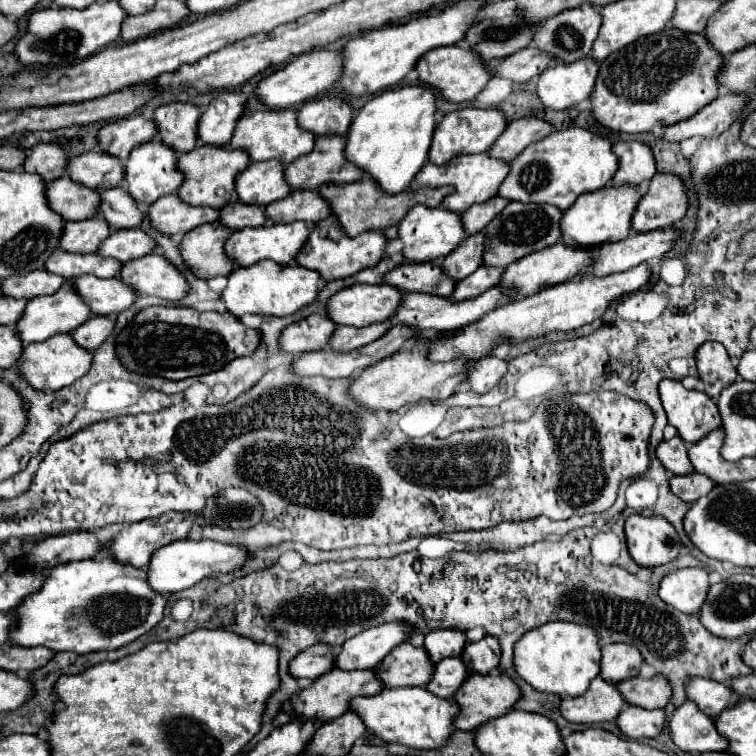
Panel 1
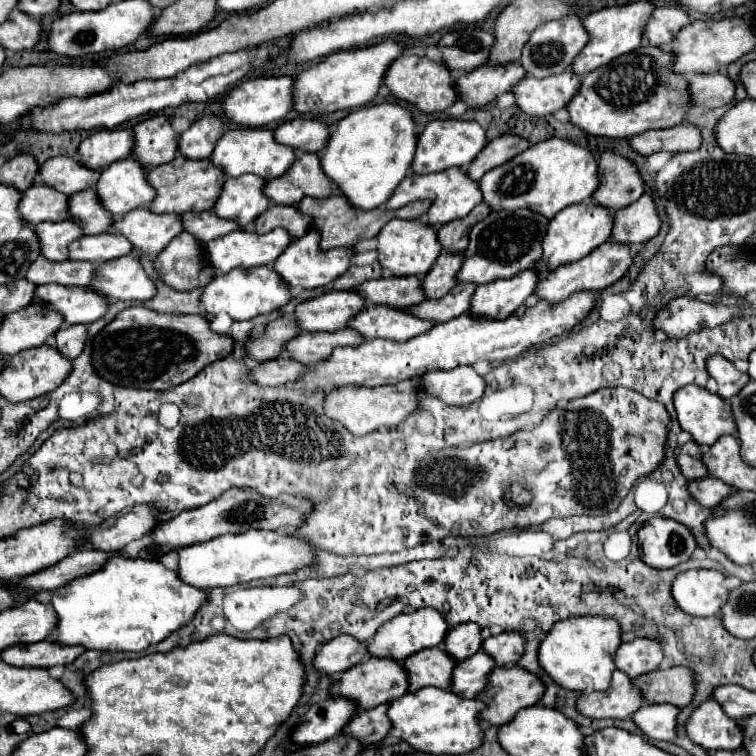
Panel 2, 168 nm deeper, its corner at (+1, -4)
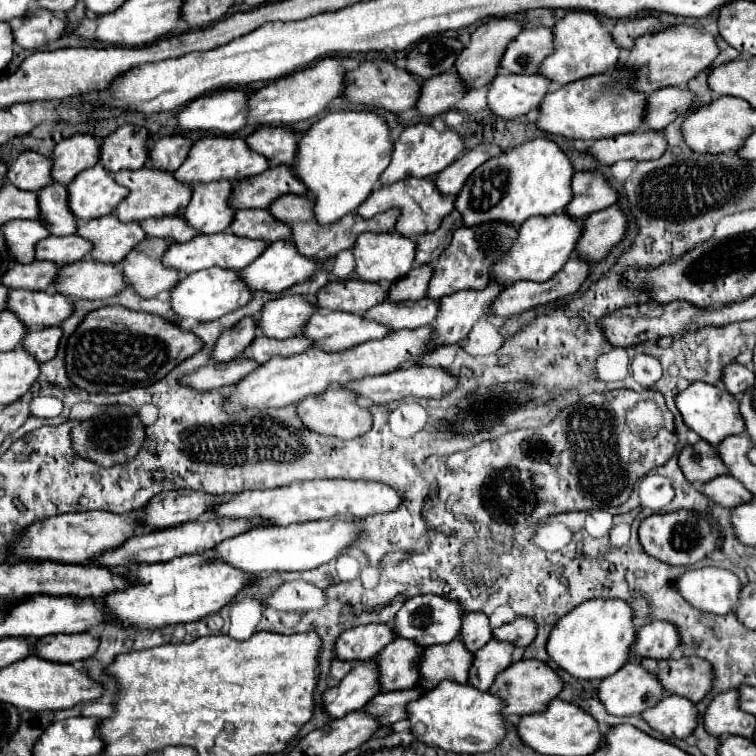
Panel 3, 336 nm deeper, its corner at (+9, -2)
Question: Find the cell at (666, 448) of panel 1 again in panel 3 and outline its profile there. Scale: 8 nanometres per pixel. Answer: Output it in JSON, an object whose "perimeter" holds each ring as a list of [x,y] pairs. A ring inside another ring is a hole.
{"perimeter":[[[706,441],[684,447],[678,457],[678,463],[680,463],[686,479],[694,485],[708,483],[708,481],[728,473],[728,467],[720,459],[718,451]]]}

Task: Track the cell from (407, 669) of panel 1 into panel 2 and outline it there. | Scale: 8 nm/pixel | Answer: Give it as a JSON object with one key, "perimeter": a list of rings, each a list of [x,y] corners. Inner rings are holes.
{"perimeter":[[[440,647],[422,649],[422,653],[414,653],[406,657],[404,671],[408,675],[408,691],[422,687],[450,687],[450,673],[456,661],[448,657]]]}

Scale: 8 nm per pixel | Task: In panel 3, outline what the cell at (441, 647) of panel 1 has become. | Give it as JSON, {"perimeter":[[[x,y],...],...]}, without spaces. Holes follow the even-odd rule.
{"perimeter":[[[482,611],[466,613],[466,619],[462,625],[464,625],[462,627],[462,641],[472,653],[478,651],[480,647],[484,647],[492,639],[492,627],[488,621],[488,615],[484,615]]]}

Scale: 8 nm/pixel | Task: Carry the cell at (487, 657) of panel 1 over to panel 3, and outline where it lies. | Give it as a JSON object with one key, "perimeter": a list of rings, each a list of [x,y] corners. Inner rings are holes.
{"perimeter":[[[518,617],[516,621],[494,629],[494,637],[508,641],[508,643],[514,643],[516,647],[526,647],[534,641],[536,631],[538,631],[538,623],[534,619]]]}

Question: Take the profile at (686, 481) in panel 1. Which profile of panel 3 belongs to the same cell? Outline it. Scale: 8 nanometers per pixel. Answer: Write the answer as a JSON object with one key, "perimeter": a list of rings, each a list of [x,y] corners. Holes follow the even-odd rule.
{"perimeter":[[[722,475],[722,477],[716,477],[708,483],[704,483],[700,487],[700,491],[704,495],[708,495],[712,501],[716,501],[728,509],[734,509],[742,503],[748,503],[754,497],[738,479],[734,479],[730,475]]]}

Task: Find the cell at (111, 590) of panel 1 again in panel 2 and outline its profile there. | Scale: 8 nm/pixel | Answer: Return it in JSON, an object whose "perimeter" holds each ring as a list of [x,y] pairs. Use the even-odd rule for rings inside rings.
{"perimeter":[[[116,553],[98,571],[76,577],[54,591],[50,603],[58,615],[54,629],[54,641],[58,645],[136,653],[186,625],[206,603],[206,591],[178,581],[176,573],[160,561],[126,559]]]}

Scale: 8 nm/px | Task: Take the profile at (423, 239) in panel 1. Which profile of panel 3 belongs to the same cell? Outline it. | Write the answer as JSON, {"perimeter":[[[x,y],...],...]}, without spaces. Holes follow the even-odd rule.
{"perimeter":[[[362,233],[352,247],[352,253],[356,259],[354,273],[360,281],[392,283],[412,269],[416,245],[412,239],[400,237],[396,233]]]}

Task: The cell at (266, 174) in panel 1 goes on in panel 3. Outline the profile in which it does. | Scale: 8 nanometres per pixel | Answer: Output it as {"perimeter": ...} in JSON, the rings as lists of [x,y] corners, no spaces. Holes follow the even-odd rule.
{"perimeter":[[[230,181],[194,183],[192,199],[184,209],[182,219],[198,233],[222,233],[230,227],[228,223],[236,213],[226,207],[226,195],[230,195]]]}

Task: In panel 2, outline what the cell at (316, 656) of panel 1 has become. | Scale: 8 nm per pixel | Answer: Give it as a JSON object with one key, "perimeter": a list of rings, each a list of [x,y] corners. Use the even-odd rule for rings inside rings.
{"perimeter":[[[338,635],[338,637],[326,641],[318,649],[312,665],[322,675],[336,677],[342,671],[360,663],[362,659],[366,659],[366,645],[354,641],[354,637],[350,637],[350,635]]]}

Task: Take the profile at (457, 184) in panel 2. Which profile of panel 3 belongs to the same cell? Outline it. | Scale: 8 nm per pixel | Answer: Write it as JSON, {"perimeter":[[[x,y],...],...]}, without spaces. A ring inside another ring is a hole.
{"perimeter":[[[402,179],[394,185],[386,185],[386,187],[378,187],[376,191],[372,191],[370,199],[366,199],[366,203],[362,203],[362,207],[358,207],[358,215],[362,215],[364,219],[370,219],[378,213],[384,213],[388,209],[400,209],[400,217],[396,221],[394,233],[398,231],[398,235],[404,237],[418,237],[422,233],[432,233],[438,229],[438,225],[442,223],[444,215],[448,215],[454,209],[454,197],[444,197],[438,193],[438,189],[434,187],[432,179]]]}

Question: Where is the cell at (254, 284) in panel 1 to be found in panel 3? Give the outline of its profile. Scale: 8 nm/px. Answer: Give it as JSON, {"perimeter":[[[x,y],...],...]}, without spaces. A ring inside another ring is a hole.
{"perimeter":[[[210,267],[206,271],[196,271],[194,275],[180,277],[180,281],[170,291],[170,307],[172,311],[184,319],[196,319],[196,321],[212,321],[218,319],[230,311],[236,311],[242,307],[242,303],[248,303],[252,299],[252,291],[240,281],[238,273],[226,271],[222,267]]]}

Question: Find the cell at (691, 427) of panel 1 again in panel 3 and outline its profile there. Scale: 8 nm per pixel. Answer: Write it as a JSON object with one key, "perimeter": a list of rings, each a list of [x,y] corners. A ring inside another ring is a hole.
{"perimeter":[[[698,381],[698,383],[690,385],[688,389],[684,389],[676,397],[676,405],[684,417],[684,423],[714,447],[722,439],[726,439],[730,435],[742,435],[746,431],[746,425],[744,425],[744,419],[740,415],[736,397],[730,395],[726,389],[720,389],[716,385],[708,385],[708,383]]]}

